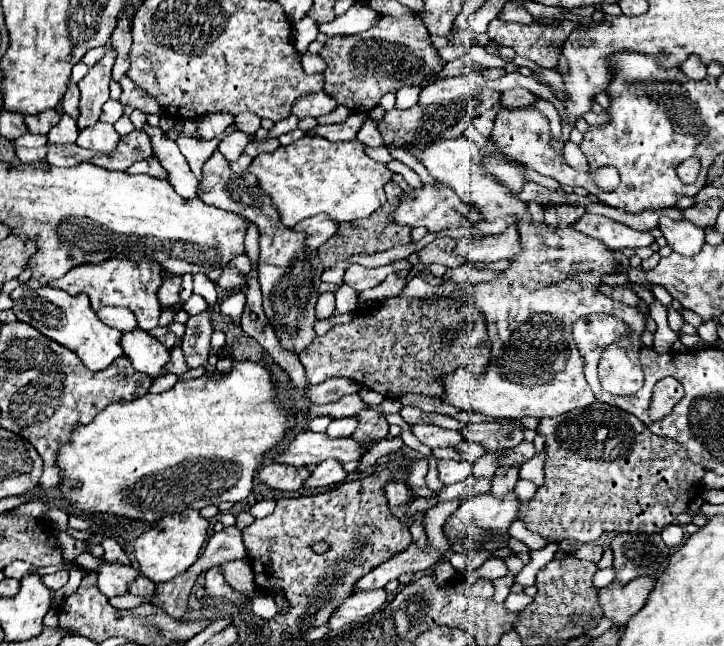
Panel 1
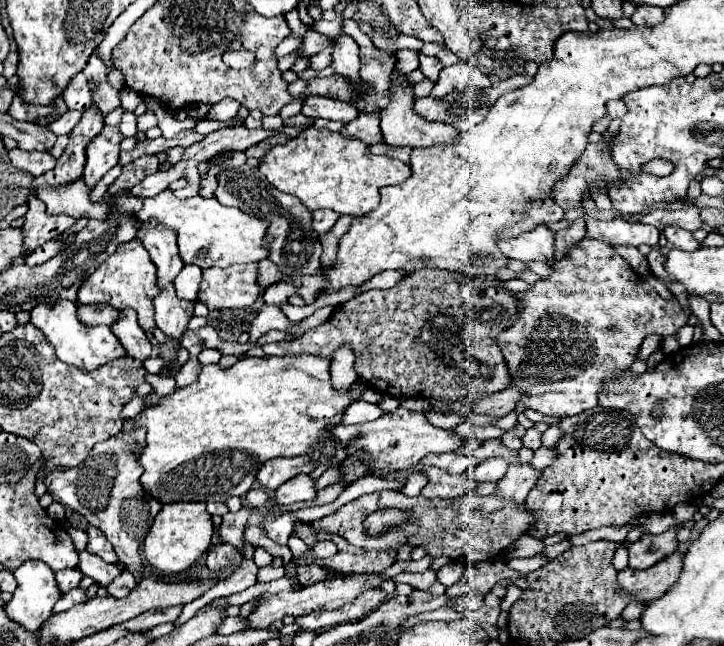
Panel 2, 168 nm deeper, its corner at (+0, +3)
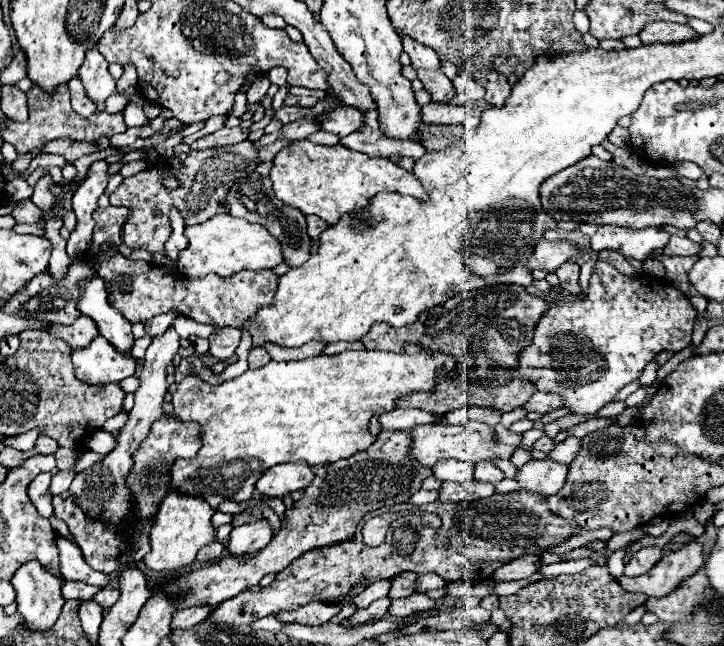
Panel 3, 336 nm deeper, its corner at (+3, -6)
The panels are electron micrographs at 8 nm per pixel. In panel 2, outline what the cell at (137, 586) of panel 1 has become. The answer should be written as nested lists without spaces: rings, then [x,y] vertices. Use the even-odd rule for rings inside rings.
[[[123,570],[121,576],[117,576],[109,586],[107,586],[107,592],[115,598],[125,598],[133,588],[137,586],[137,580],[135,576],[131,576],[129,570]]]

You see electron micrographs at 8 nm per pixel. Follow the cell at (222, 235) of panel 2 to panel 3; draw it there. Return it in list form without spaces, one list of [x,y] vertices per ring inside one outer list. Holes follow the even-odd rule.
[[[214,215],[210,221],[186,227],[188,247],[180,253],[178,271],[186,277],[204,277],[216,273],[220,277],[230,277],[244,269],[272,269],[282,263],[280,241],[268,233],[264,225],[254,225],[246,219],[232,215]]]

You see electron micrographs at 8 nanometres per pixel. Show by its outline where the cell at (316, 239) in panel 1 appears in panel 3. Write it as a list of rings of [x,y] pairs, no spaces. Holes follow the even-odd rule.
[[[308,215],[306,217],[306,223],[308,223],[308,237],[312,239],[312,241],[316,241],[318,237],[320,237],[320,233],[324,231],[324,229],[328,229],[328,223],[324,223],[320,217],[316,217],[316,215]]]

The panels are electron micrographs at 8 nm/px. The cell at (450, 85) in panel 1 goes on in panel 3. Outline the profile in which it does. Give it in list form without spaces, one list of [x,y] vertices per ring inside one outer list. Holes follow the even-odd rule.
[[[460,71],[456,73],[456,77],[452,79],[456,95],[454,95],[454,103],[468,103],[468,101],[476,101],[484,97],[484,89],[476,83],[476,79],[468,73],[468,71]]]

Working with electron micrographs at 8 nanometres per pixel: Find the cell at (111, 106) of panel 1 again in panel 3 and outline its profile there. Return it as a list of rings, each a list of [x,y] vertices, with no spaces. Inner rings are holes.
[[[92,47],[92,51],[88,51],[78,77],[92,101],[106,101],[116,91],[116,81],[108,73],[108,63],[100,55],[98,47]]]

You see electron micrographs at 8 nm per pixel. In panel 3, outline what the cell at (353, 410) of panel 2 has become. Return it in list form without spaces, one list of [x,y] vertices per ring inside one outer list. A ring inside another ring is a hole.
[[[394,409],[386,415],[380,417],[380,423],[384,425],[384,429],[396,431],[396,429],[412,429],[418,425],[426,425],[426,423],[438,423],[442,419],[442,415],[434,415],[422,409]]]

